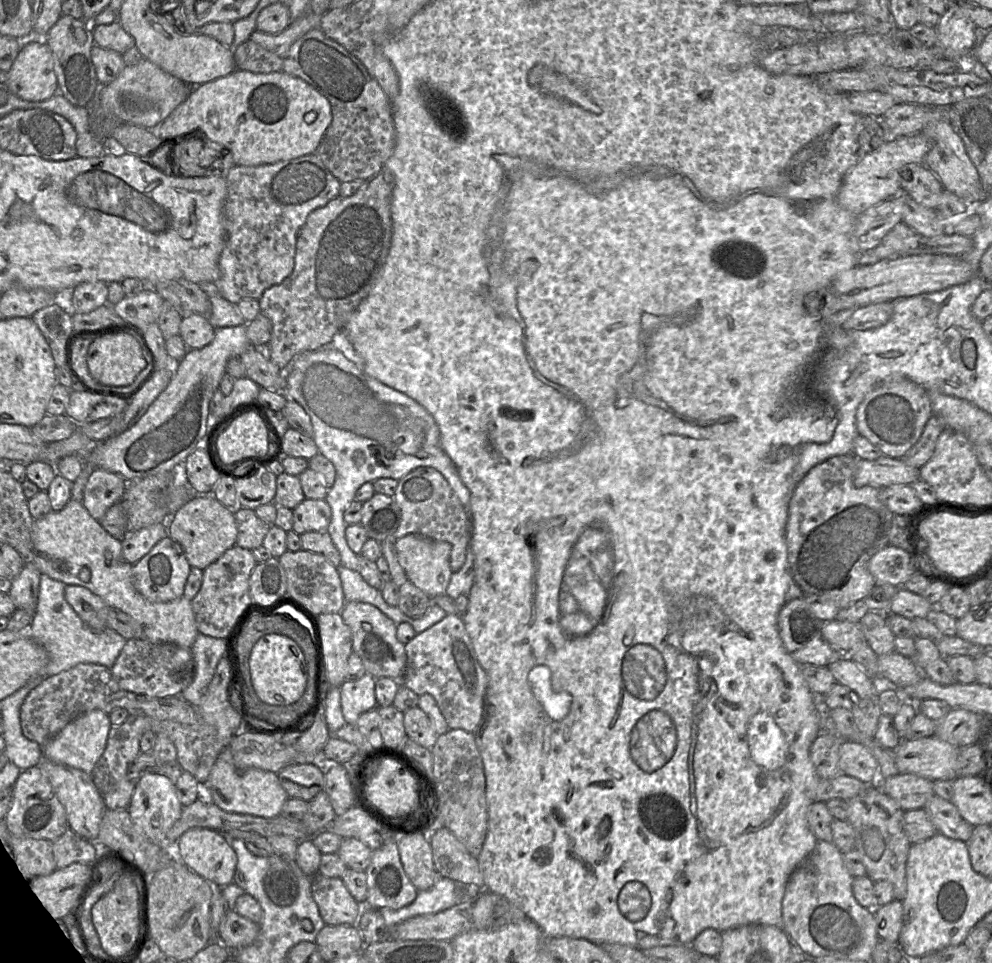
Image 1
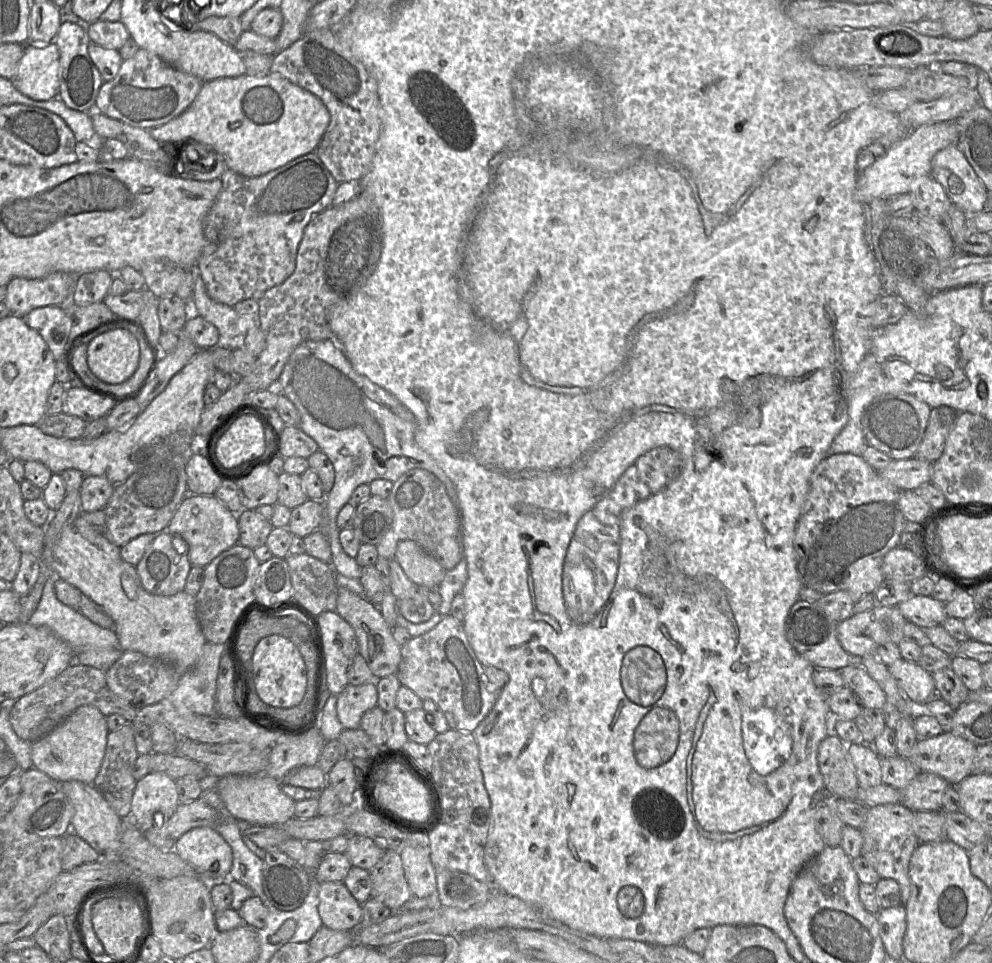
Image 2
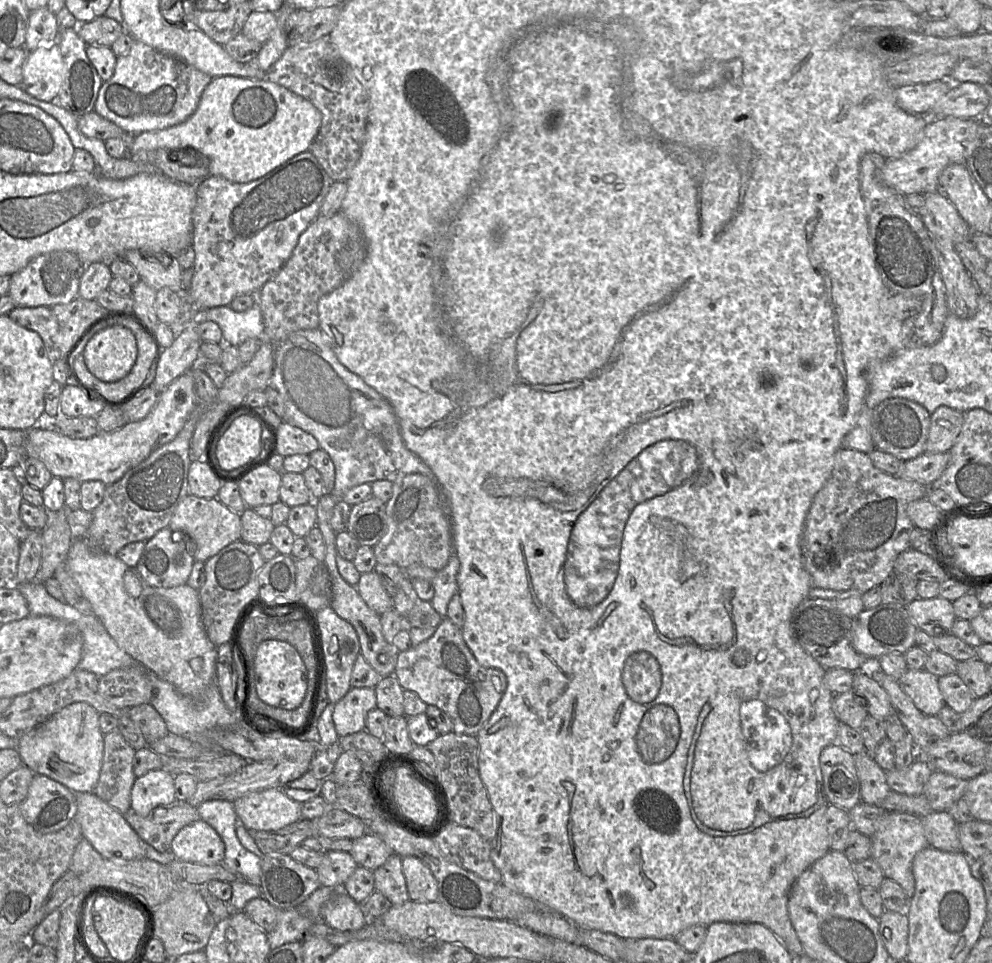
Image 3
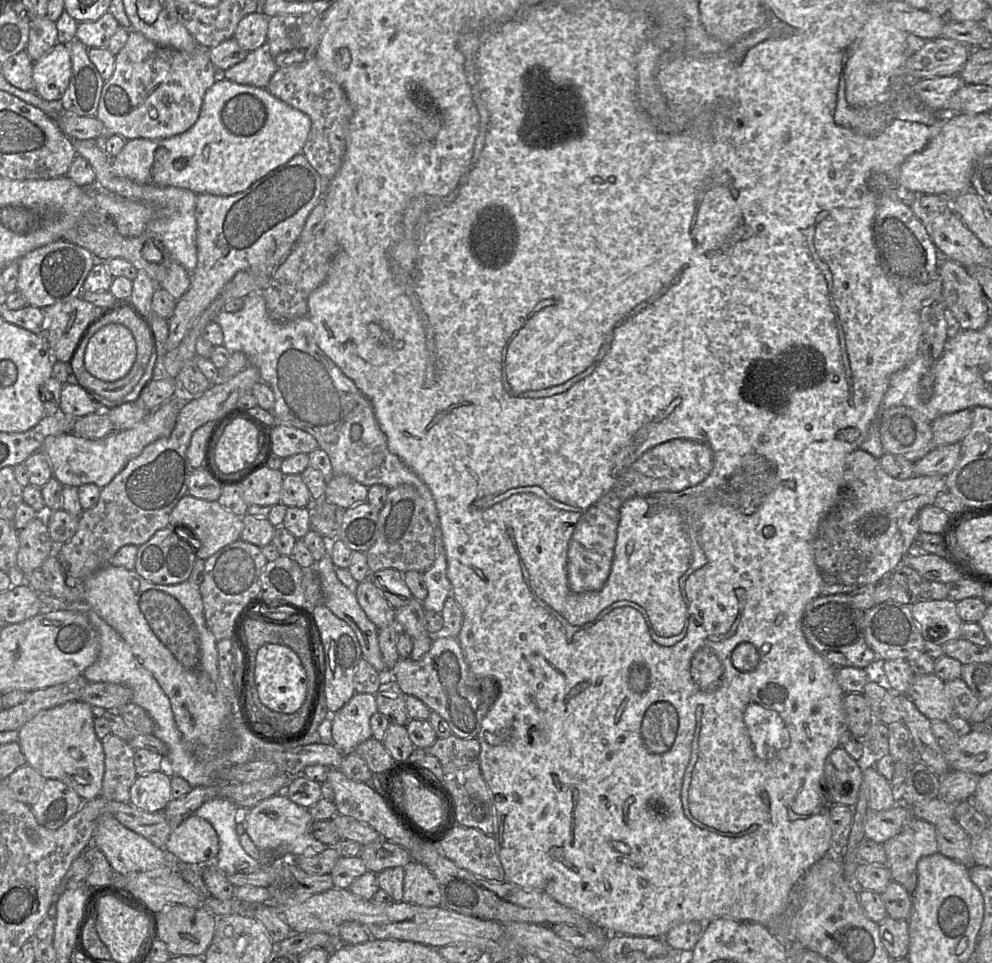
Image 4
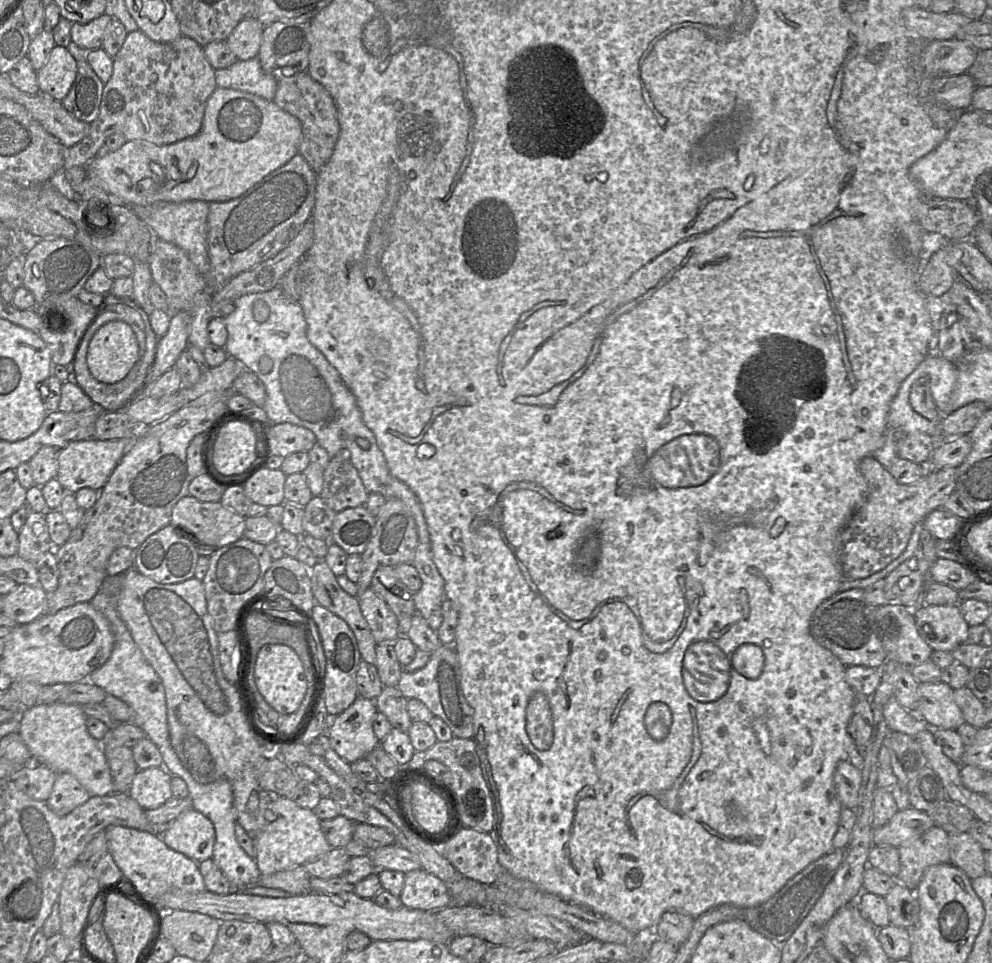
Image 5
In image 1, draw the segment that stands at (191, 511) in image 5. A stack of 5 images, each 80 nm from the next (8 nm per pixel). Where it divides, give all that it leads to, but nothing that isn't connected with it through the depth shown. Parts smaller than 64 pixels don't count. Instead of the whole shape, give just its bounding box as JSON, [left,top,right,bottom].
[167,494,238,570]

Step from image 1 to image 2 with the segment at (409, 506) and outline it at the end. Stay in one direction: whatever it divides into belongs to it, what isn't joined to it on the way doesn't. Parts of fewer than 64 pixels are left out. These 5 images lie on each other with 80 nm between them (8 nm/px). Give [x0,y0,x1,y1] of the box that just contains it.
[376,468,462,571]

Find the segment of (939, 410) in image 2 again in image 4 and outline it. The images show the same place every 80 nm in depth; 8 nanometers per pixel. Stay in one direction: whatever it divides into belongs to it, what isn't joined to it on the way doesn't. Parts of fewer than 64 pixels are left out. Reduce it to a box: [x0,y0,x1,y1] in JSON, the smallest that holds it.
[931,408,974,446]

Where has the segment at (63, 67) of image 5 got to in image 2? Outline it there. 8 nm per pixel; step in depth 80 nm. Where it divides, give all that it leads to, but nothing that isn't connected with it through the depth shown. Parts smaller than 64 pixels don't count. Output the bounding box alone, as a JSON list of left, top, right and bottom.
[10,41,60,101]

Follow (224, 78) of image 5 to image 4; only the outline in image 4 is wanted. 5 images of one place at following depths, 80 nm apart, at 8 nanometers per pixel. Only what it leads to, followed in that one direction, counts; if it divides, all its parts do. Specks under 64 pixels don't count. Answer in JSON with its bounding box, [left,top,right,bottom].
[220,43,277,88]

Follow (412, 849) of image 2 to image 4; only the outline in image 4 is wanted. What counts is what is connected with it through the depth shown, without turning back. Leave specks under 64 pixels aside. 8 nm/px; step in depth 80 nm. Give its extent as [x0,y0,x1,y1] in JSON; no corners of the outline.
[402,860,441,907]

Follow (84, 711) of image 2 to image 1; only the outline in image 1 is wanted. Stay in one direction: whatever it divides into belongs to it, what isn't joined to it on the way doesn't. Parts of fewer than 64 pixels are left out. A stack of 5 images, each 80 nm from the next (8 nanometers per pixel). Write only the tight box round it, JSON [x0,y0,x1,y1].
[42,711,111,773]

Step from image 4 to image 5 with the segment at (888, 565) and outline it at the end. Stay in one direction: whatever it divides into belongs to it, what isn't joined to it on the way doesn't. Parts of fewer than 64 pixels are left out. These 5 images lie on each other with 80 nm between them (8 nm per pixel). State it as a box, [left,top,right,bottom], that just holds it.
[841,456,957,580]

